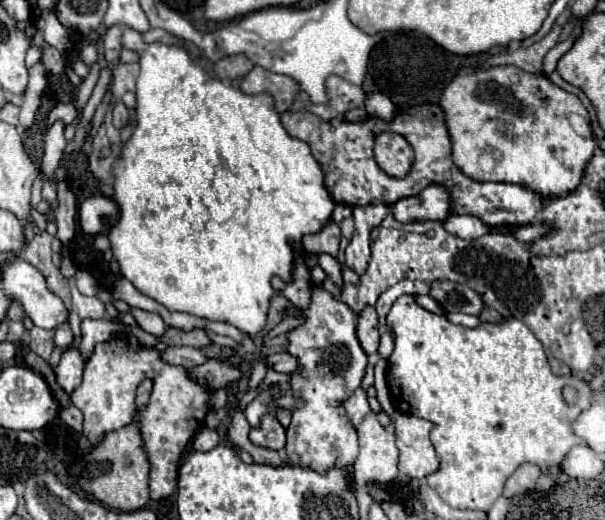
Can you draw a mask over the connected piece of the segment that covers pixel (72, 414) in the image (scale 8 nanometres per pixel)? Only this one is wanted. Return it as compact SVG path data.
M69 403L67 407L61 407L59 409L59 419L76 432L82 432L83 413L73 403Z

